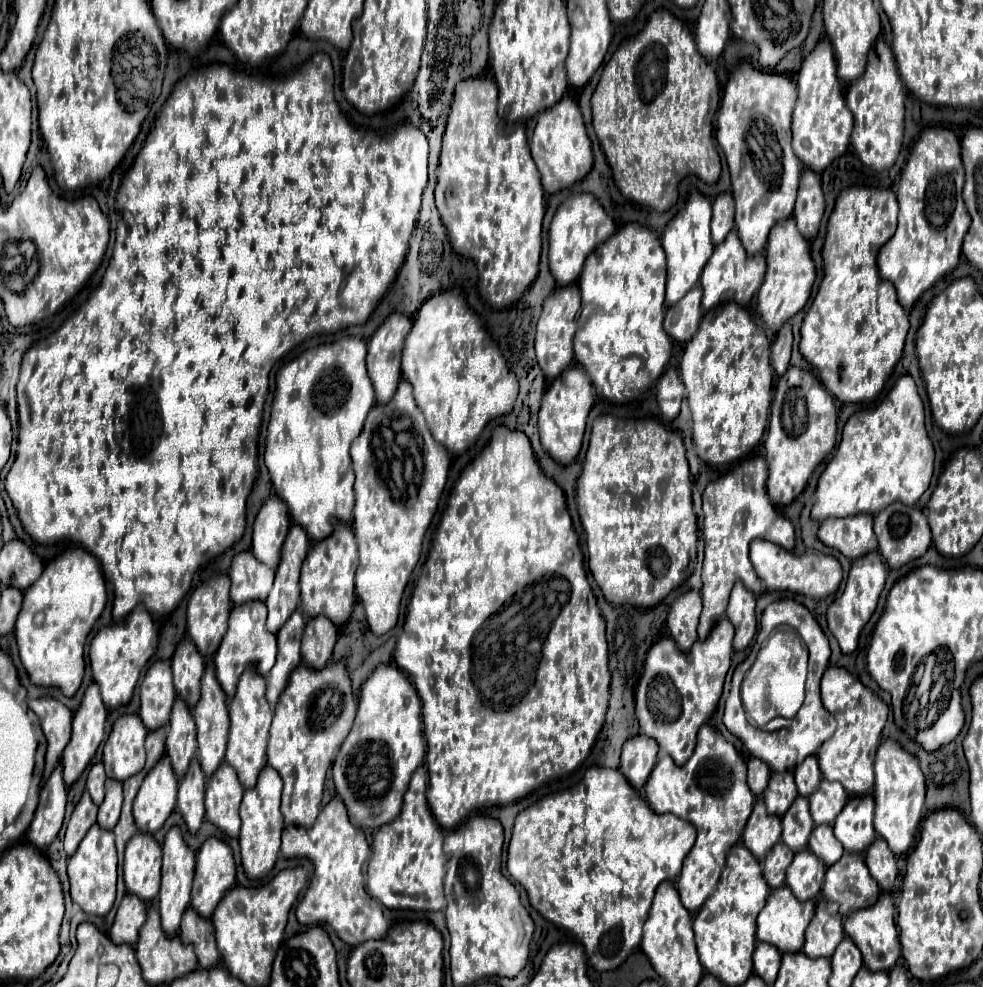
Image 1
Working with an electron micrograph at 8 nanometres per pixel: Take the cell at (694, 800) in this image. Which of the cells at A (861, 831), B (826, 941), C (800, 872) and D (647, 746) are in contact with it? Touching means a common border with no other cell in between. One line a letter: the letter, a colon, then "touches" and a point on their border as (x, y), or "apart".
A: apart
B: apart
C: apart
D: touches (651, 772)

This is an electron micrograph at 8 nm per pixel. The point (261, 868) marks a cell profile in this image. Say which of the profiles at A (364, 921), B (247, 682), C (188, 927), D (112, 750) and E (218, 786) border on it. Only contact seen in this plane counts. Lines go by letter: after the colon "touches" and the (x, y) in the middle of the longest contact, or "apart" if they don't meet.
A: touches (280, 841)
B: touches (257, 779)
C: apart
D: apart
E: touches (239, 814)

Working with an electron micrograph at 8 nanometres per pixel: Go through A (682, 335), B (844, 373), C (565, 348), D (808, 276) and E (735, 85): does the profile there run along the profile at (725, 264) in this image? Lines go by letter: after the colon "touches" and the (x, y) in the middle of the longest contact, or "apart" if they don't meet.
A: touches (700, 298)
B: apart
C: apart
D: touches (764, 275)
E: touches (744, 247)

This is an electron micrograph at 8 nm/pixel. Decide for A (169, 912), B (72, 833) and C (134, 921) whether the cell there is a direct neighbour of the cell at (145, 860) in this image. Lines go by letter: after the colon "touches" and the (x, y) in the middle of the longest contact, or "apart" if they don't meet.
A: touches (160, 872)
B: apart
C: touches (138, 897)

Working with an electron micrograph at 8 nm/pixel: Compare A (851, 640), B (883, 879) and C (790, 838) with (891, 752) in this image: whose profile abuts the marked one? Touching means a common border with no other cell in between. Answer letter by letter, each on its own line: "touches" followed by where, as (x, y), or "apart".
A: apart
B: touches (888, 845)
C: apart

